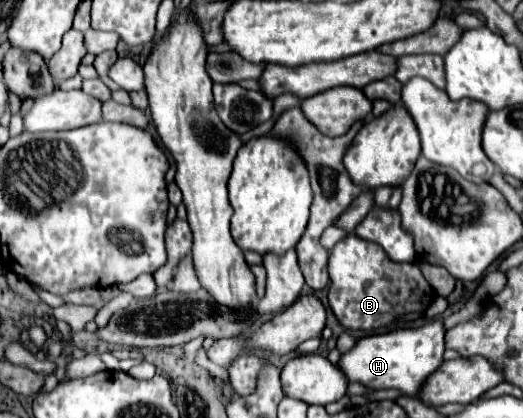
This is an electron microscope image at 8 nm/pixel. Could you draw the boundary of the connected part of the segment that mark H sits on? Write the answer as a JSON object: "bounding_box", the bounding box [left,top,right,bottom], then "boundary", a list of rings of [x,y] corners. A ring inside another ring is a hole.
{"bounding_box":[338,321,444,395],"boundary":[[[432,321],[416,329],[395,329],[386,333],[360,337],[352,349],[342,353],[338,367],[348,381],[362,383],[368,389],[398,389],[404,395],[418,395],[422,383],[442,365],[444,327]]]}

